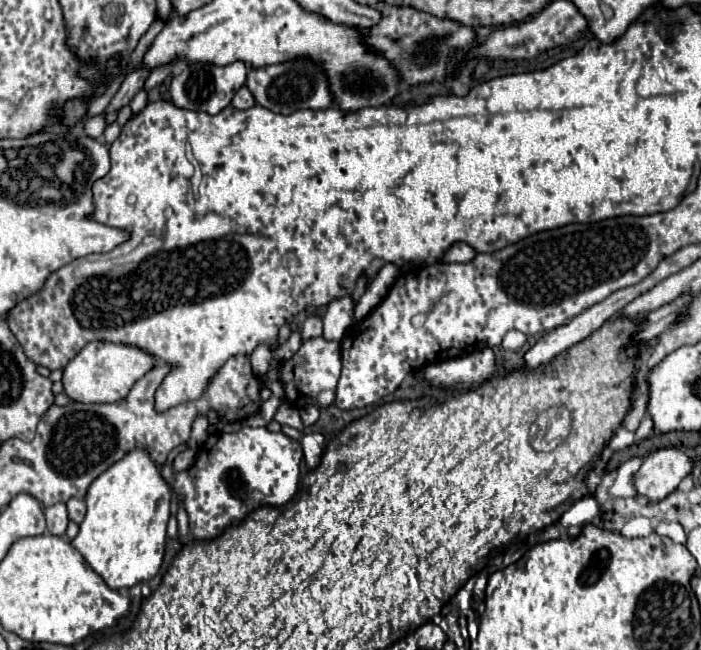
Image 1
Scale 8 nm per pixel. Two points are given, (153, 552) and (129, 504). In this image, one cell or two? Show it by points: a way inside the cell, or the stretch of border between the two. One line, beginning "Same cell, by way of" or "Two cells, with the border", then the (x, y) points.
Same cell, by way of (147, 541), (132, 529)

